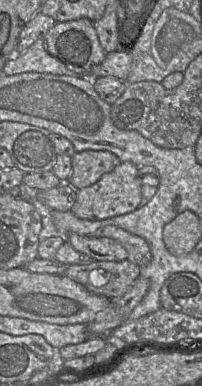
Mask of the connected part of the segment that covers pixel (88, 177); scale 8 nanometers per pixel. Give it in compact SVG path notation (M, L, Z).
M84 150L71 157L72 169L66 183L79 190L96 183L104 174L111 172L121 163L109 151Z

